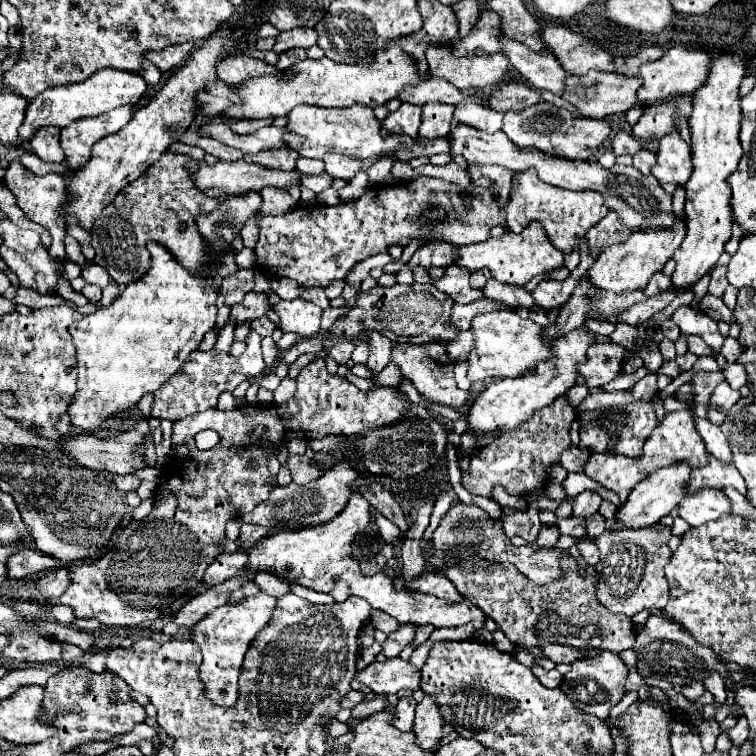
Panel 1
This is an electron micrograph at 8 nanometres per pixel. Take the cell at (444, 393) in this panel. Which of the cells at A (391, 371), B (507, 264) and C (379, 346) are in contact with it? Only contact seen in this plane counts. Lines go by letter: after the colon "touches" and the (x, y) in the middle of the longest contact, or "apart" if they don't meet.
A: touches (399, 367)
B: apart
C: touches (391, 352)

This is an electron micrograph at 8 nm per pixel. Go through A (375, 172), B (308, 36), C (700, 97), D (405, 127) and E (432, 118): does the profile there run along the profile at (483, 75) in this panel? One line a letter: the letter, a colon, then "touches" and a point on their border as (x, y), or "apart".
A: apart
B: apart
C: apart
D: apart
E: apart

